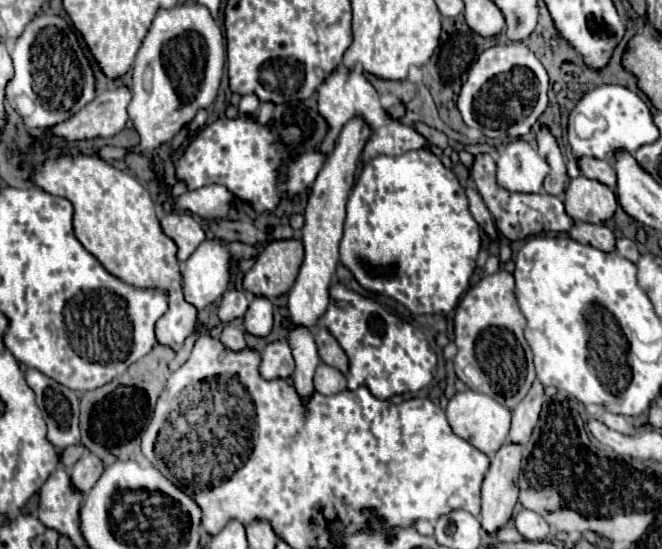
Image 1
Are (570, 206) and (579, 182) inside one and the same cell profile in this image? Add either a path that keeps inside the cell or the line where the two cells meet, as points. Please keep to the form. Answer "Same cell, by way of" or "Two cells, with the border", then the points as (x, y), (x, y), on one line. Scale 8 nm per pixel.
Same cell, by way of (573, 194)

